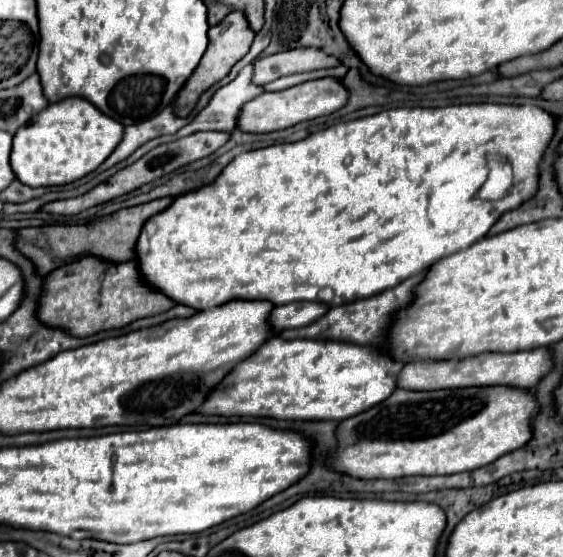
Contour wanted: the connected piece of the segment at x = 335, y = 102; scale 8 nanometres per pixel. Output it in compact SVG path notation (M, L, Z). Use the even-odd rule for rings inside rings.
M327 77L327 79L317 79L317 81L307 81L301 85L295 85L285 91L277 93L263 93L249 103L243 105L239 117L237 117L237 129L243 133L271 133L271 131L281 131L287 127L293 127L301 121L309 121L315 117L331 115L333 111L341 109L347 101L347 89L339 79Z

